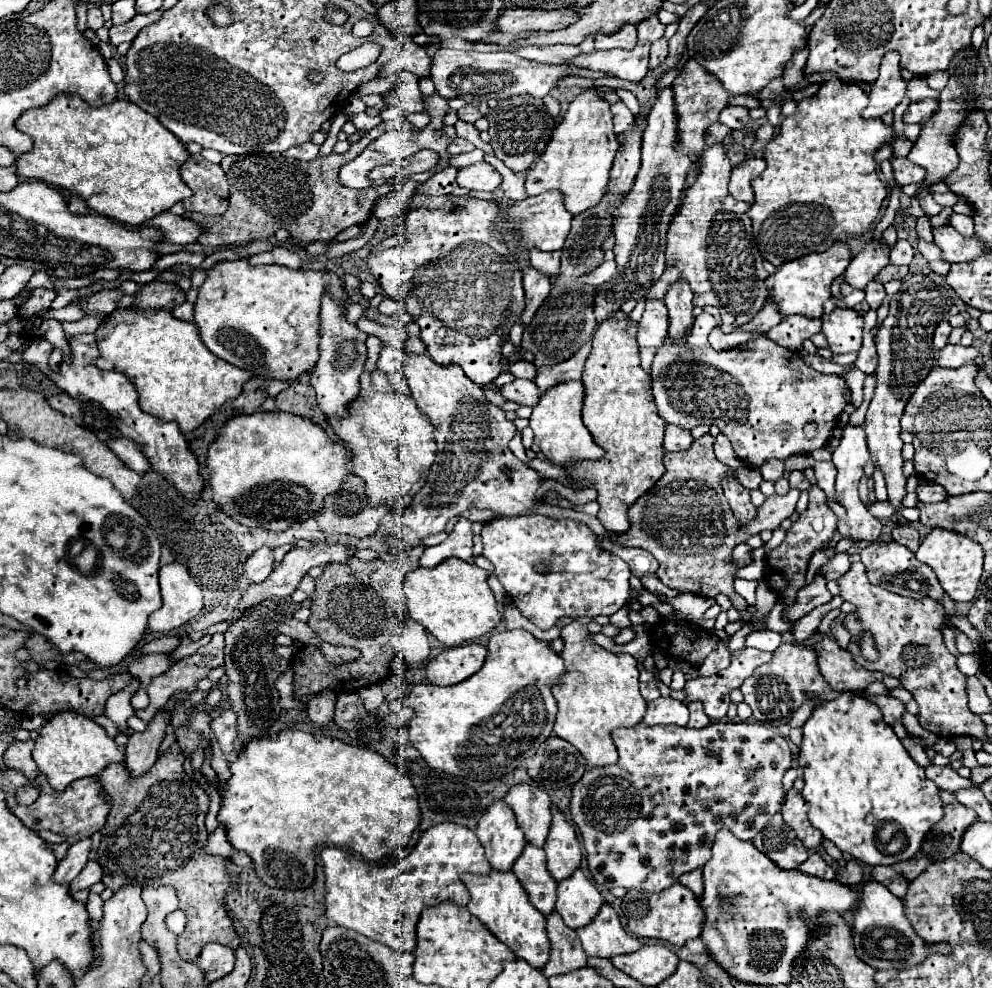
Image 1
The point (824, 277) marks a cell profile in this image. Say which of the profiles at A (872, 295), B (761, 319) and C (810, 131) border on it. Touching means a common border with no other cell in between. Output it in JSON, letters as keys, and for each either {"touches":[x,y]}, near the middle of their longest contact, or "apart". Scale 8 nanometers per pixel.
{"A":"apart","B":{"touches":[777,306]},"C":{"touches":[810,253]}}

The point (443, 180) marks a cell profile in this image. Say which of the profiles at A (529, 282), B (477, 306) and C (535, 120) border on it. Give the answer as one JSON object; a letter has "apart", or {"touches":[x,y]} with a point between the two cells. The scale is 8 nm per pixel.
{"A":"apart","B":{"touches":[432,196]},"C":"apart"}

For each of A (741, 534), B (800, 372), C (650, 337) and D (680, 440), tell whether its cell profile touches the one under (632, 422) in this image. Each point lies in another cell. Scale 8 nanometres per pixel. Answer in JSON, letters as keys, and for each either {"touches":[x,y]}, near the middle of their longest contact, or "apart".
{"A":{"touches":[639,497]},"B":{"touches":[653,400]},"C":{"touches":[636,335]},"D":{"touches":[663,439]}}

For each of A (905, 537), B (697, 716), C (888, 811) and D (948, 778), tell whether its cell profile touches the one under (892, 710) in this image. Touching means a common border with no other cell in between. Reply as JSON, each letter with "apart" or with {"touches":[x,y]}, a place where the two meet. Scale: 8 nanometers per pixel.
{"A":"apart","B":"apart","C":{"touches":[880,713]},"D":"apart"}

